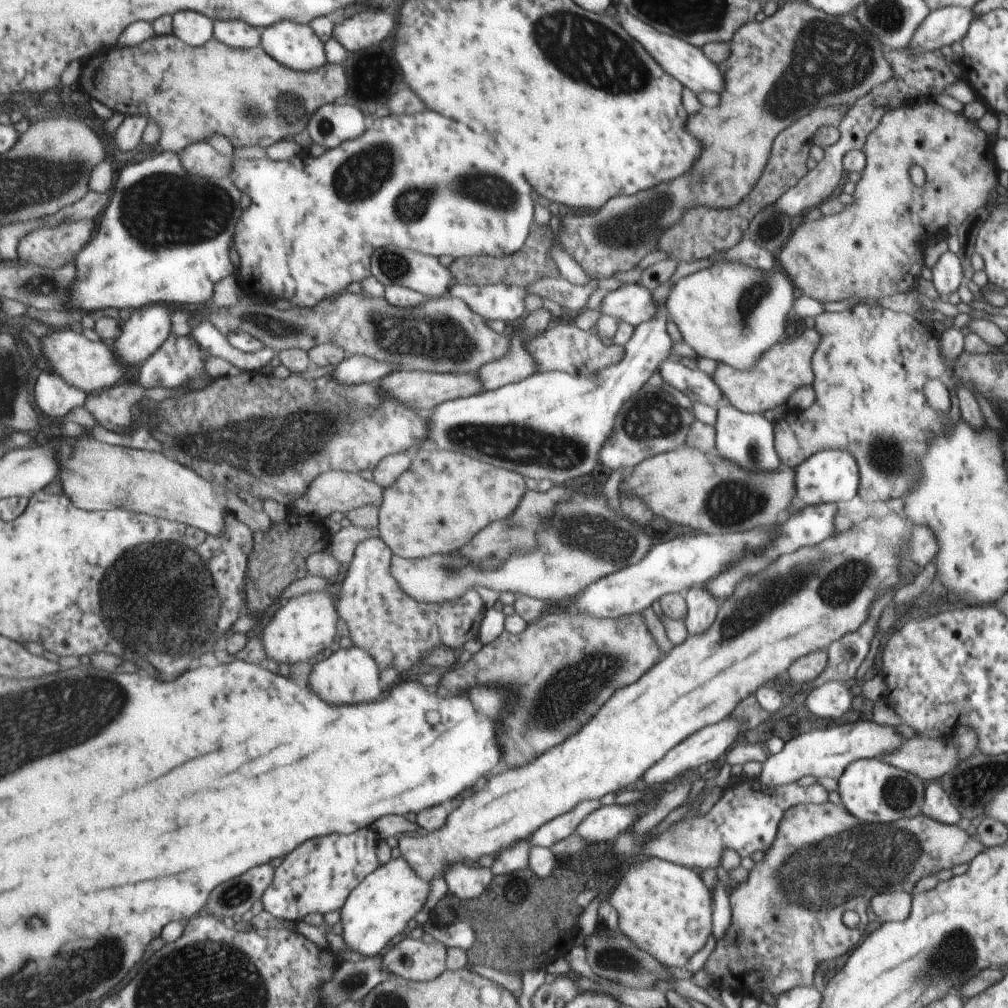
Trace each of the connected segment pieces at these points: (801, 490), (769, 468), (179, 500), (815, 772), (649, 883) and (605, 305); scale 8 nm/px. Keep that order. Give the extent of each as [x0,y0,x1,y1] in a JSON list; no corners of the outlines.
[[795,449,860,505],[714,404,779,472],[56,438,231,536],[757,721,903,787],[609,857,711,968],[599,285,657,327]]

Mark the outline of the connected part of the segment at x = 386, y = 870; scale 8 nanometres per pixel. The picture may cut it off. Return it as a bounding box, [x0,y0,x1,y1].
[340,857,431,958]

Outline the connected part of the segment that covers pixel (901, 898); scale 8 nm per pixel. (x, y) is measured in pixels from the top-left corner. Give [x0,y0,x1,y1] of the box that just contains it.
[873,890,912,923]

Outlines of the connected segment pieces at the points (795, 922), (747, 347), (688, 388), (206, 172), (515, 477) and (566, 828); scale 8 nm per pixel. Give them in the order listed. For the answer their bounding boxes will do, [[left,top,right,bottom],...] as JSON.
[[702,801,867,999],[665,260,798,370],[659,356,723,407],[180,142,235,178],[378,447,529,559],[529,800,600,848]]

